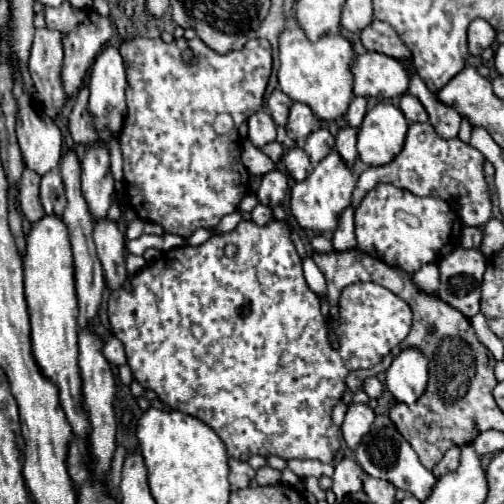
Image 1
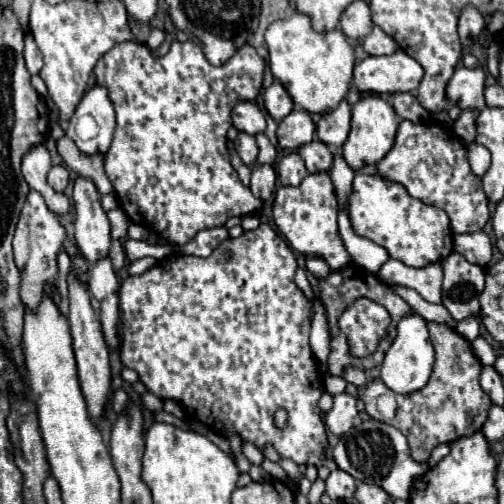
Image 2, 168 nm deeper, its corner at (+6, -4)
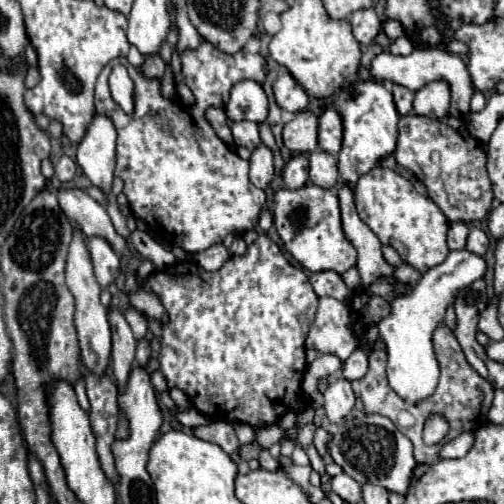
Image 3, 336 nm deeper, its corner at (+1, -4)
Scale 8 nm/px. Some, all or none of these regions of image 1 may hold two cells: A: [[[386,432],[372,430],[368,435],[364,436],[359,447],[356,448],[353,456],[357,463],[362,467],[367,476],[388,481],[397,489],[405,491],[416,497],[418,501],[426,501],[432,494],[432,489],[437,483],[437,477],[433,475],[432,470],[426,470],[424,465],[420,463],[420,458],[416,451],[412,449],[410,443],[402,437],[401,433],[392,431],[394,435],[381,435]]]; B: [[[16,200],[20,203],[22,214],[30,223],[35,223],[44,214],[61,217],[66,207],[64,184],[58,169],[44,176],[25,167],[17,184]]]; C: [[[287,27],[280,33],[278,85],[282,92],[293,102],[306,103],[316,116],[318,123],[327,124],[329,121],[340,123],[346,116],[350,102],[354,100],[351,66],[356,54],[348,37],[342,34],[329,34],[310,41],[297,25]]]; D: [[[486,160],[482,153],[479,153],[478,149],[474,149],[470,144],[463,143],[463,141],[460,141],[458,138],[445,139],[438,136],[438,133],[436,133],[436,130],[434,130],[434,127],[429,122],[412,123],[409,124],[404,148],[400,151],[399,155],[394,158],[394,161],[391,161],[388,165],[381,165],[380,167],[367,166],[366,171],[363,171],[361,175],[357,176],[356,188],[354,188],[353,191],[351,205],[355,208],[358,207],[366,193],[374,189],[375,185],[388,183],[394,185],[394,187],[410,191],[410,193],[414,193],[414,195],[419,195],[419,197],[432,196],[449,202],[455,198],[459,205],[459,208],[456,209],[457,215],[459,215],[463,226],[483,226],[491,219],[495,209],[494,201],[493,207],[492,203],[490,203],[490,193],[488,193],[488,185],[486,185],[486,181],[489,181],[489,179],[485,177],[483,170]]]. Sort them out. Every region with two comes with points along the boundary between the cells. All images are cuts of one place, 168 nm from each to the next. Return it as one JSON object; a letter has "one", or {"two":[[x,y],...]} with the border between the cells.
{"A":"one","B":{"two":[[41,176],[38,182],[38,200],[45,213]]},"C":"one","D":"one"}

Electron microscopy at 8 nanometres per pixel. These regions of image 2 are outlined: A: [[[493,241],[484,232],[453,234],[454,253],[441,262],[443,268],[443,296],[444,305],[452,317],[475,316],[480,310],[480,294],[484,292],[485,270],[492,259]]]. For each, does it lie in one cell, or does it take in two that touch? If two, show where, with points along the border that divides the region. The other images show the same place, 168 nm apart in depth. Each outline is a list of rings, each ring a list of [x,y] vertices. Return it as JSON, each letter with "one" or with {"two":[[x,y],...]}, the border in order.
{"A":{"two":[[454,253],[459,253],[469,262],[486,268]]}}

